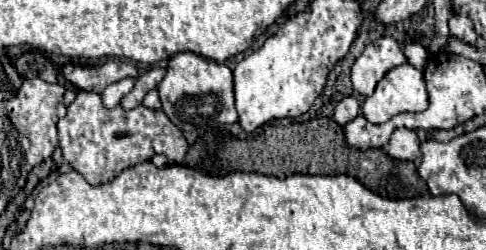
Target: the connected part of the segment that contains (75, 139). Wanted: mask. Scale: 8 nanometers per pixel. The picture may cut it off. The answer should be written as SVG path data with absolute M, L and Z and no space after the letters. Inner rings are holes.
M79 91L75 101L67 107L67 115L57 123L59 147L63 159L73 165L91 185L103 185L113 181L121 171L131 165L149 161L155 153L165 153L169 163L181 163L189 145L183 133L167 119L163 111L153 111L143 105L133 111L125 111L121 105L107 109L97 93ZM169 125L169 135L165 127Z

